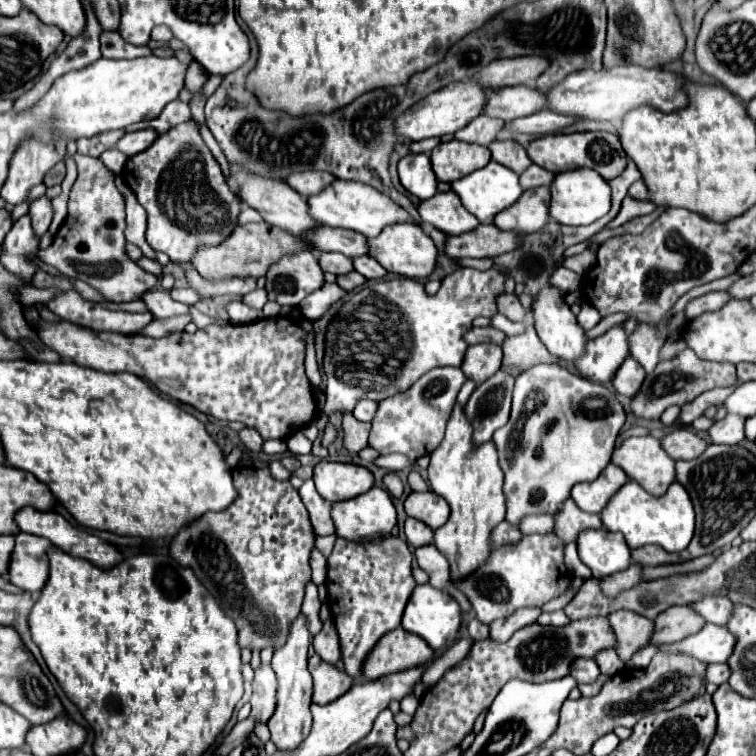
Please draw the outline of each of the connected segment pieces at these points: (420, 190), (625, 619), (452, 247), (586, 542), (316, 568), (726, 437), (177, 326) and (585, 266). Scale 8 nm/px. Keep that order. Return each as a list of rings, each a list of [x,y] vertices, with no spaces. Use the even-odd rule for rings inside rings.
[[[408,154],[398,162],[398,176],[402,186],[420,200],[428,200],[436,194],[438,180],[432,172],[430,158],[426,154]]]
[[[616,610],[608,616],[618,644],[616,644],[616,654],[620,656],[622,662],[628,662],[628,658],[638,652],[640,646],[648,644],[650,634],[652,634],[652,620],[632,612],[632,610]]]
[[[482,224],[472,232],[448,236],[444,242],[444,254],[452,260],[458,258],[494,258],[510,252],[518,244],[516,232],[498,230],[494,224]]]
[[[606,528],[582,532],[576,544],[580,560],[592,570],[596,578],[624,572],[632,564],[632,554],[624,536],[608,532]]]
[[[318,548],[312,550],[310,566],[312,566],[312,582],[316,586],[324,584],[324,580],[326,580],[326,558],[322,556],[322,552],[318,552]]]
[[[728,414],[726,418],[712,424],[708,436],[714,444],[740,444],[744,440],[744,418]]]
[[[176,316],[176,318],[166,318],[166,320],[152,320],[144,330],[140,330],[140,336],[150,336],[150,338],[162,338],[172,332],[184,330],[184,326],[190,322],[190,316]]]
[[[584,250],[572,258],[564,260],[564,266],[570,268],[576,274],[584,274],[586,270],[590,270],[596,264],[596,252],[594,250]]]

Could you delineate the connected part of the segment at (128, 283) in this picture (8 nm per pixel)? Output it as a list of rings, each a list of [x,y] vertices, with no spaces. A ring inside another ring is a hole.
[[[74,154],[74,160],[78,166],[78,178],[68,200],[68,218],[60,226],[58,236],[54,236],[54,242],[38,252],[38,258],[68,278],[88,282],[110,302],[138,300],[144,292],[156,286],[158,278],[142,270],[126,254],[124,196],[114,184],[116,176],[98,158]]]

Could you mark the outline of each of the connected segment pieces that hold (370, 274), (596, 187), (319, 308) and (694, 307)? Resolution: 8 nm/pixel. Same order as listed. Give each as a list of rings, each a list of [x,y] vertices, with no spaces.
[[[358,256],[358,258],[352,258],[352,264],[354,264],[354,270],[360,272],[364,278],[368,280],[378,280],[378,278],[384,278],[386,276],[386,270],[370,256]]]
[[[588,168],[558,174],[550,186],[550,192],[552,192],[550,216],[556,222],[566,224],[566,226],[592,224],[594,220],[606,216],[610,210],[610,184],[600,174],[596,174],[594,170],[588,170]]]
[[[324,284],[320,286],[316,292],[312,292],[310,296],[306,296],[300,304],[298,304],[298,310],[300,314],[306,318],[306,320],[316,320],[320,318],[328,306],[336,300],[340,300],[342,296],[346,294],[346,290],[342,290],[338,284]]]
[[[710,292],[706,296],[700,296],[700,298],[690,300],[686,304],[686,308],[684,308],[684,316],[686,316],[686,320],[692,320],[692,318],[700,316],[702,312],[712,312],[712,310],[720,308],[728,300],[730,300],[728,292]]]

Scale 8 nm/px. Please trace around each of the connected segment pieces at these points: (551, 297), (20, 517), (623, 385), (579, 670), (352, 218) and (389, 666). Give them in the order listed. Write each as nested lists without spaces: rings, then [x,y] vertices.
[[[544,288],[536,296],[536,302],[534,302],[534,326],[536,326],[538,338],[544,342],[548,352],[552,356],[556,356],[558,360],[574,362],[580,356],[584,356],[588,338],[584,334],[584,328],[580,328],[576,316],[570,312],[568,304],[562,300],[562,294],[560,294],[558,288]]]
[[[24,506],[16,512],[14,516],[18,528],[22,532],[28,532],[28,534],[36,534],[36,536],[42,536],[42,538],[48,538],[54,546],[62,548],[64,552],[68,552],[70,556],[76,556],[76,558],[86,558],[90,560],[92,564],[98,564],[100,568],[110,568],[114,564],[118,564],[122,560],[122,554],[106,540],[90,534],[88,530],[80,530],[80,528],[74,528],[64,516],[56,514],[56,512],[42,512],[42,510],[36,510],[32,506]]]
[[[628,356],[624,360],[624,364],[620,364],[616,374],[612,376],[612,386],[616,388],[616,392],[632,398],[638,392],[644,376],[646,376],[644,368],[640,368],[640,364],[636,364],[636,360],[632,360],[632,356]]]
[[[578,658],[572,662],[572,668],[570,668],[570,674],[580,682],[580,684],[592,684],[598,680],[600,676],[600,668],[594,660],[588,660],[588,658]]]
[[[336,178],[332,184],[328,184],[320,194],[312,194],[306,198],[308,202],[308,214],[324,226],[334,228],[348,228],[354,232],[360,232],[364,236],[378,236],[380,230],[394,222],[414,222],[408,212],[404,212],[398,204],[394,204],[388,196],[378,192],[372,186],[352,182],[352,180],[340,180]]]
[[[396,628],[380,638],[372,656],[364,662],[364,678],[378,680],[388,674],[404,672],[410,668],[418,668],[434,660],[434,650],[428,648],[426,640],[406,632],[404,628]]]

